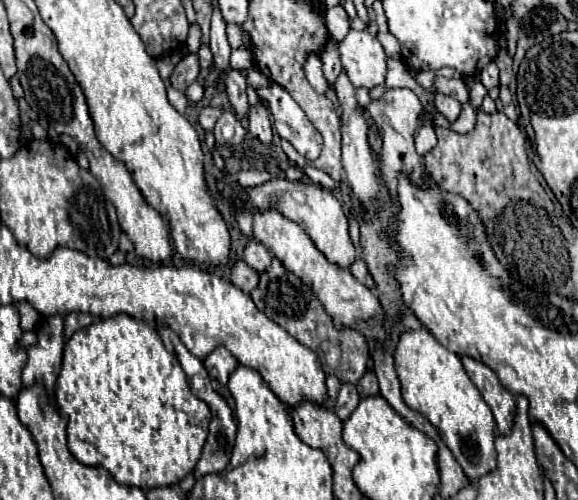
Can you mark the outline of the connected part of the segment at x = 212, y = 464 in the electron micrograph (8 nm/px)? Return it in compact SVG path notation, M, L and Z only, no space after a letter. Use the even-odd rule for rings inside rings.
M209 382L205 384L203 390L193 390L193 392L197 398L201 398L211 408L211 414L213 414L201 460L195 466L195 480L199 480L207 474L221 474L227 468L233 442L235 442L237 424L233 420L233 412L227 406L225 398L213 392Z

